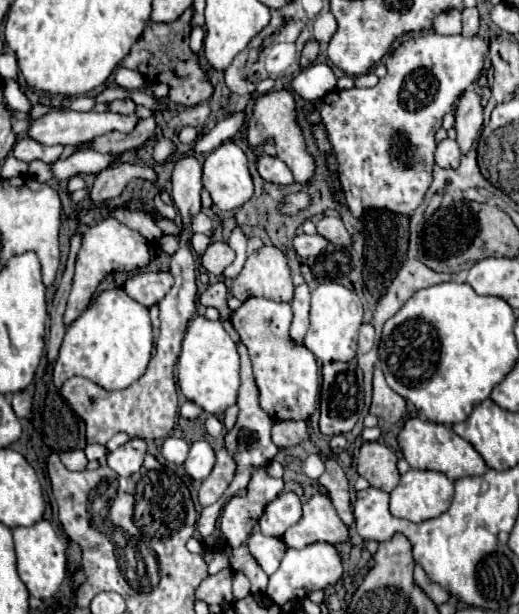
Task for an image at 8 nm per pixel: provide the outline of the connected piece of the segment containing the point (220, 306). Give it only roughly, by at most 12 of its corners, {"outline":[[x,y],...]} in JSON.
{"outline":[[210,284],[200,294],[202,306],[220,312],[228,320],[232,310],[226,304],[226,286]]}

